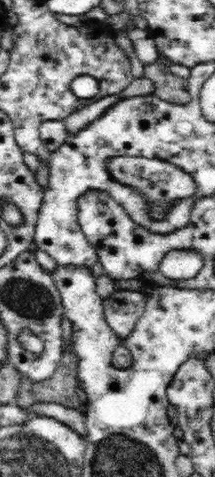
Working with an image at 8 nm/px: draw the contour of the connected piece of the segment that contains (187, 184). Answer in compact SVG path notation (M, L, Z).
M118 154L104 158L104 168L114 181L136 189L146 201L146 211L154 220L162 220L176 201L196 194L197 186L194 179L178 166L160 159L150 159L140 155Z

